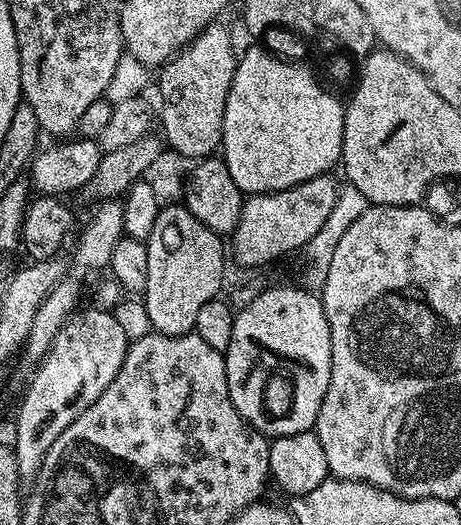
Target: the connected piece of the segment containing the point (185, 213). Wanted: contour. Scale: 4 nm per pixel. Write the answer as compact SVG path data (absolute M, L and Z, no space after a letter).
M164 205L157 216L157 224L153 224L153 232L148 236L147 251L149 252L149 284L141 295L141 301L145 304L145 308L149 312L149 320L151 321L152 331L161 334L189 334L195 329L195 321L197 320L197 311L204 304L209 304L209 300L213 300L224 289L225 279L223 280L223 250L225 254L225 242L220 235L213 233L205 224L201 224L201 220L197 220L197 216L193 216L193 212L189 212L186 205L179 206Z

